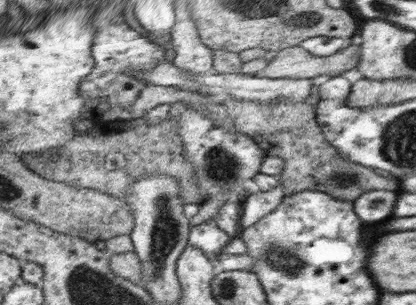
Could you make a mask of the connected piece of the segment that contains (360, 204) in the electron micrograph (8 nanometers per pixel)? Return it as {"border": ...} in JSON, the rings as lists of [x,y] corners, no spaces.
{"border":[[[388,190],[367,191],[353,201],[353,211],[367,224],[382,222],[381,219],[387,219],[389,211],[392,212],[397,195],[398,192]]]}

